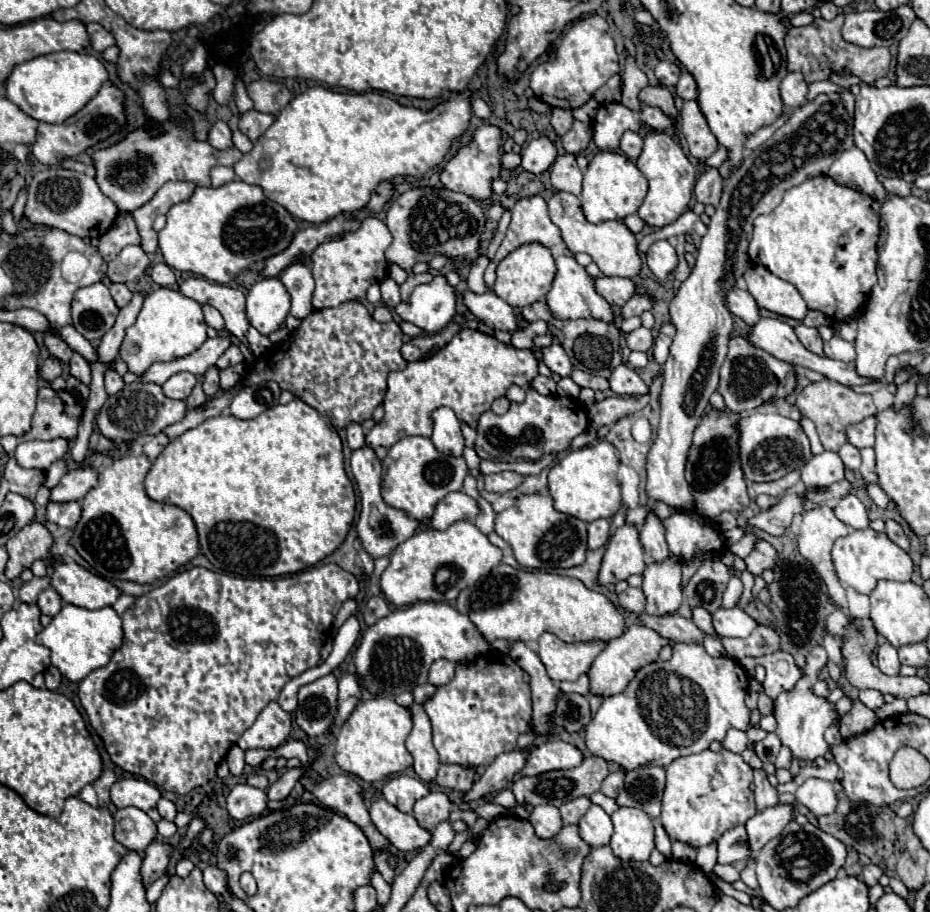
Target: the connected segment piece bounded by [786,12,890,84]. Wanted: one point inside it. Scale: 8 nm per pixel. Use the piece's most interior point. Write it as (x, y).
(816, 50)

